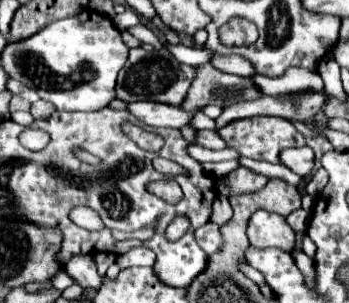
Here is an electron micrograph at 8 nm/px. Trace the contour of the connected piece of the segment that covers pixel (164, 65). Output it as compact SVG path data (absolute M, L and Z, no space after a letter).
M158 47L158 49L152 49L152 51L130 49L130 57L128 57L124 69L120 71L120 77L118 77L116 99L126 101L126 103L150 99L150 101L180 107L184 97L186 97L186 91L190 87L192 77L194 77L194 67L180 65L174 59L174 55L170 55L170 51L166 51L166 47Z

